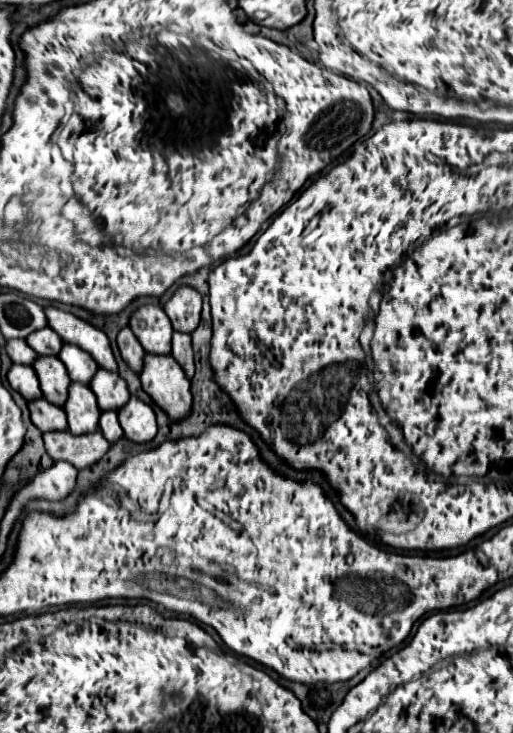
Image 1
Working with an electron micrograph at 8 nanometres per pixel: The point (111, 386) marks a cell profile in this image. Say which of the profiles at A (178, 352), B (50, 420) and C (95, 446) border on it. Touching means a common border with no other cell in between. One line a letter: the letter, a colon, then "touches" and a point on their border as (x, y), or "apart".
A: apart
B: apart
C: apart

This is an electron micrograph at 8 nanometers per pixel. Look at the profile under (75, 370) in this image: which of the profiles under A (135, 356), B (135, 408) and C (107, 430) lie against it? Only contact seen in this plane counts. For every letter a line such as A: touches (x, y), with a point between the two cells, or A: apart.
A: apart
B: apart
C: apart

